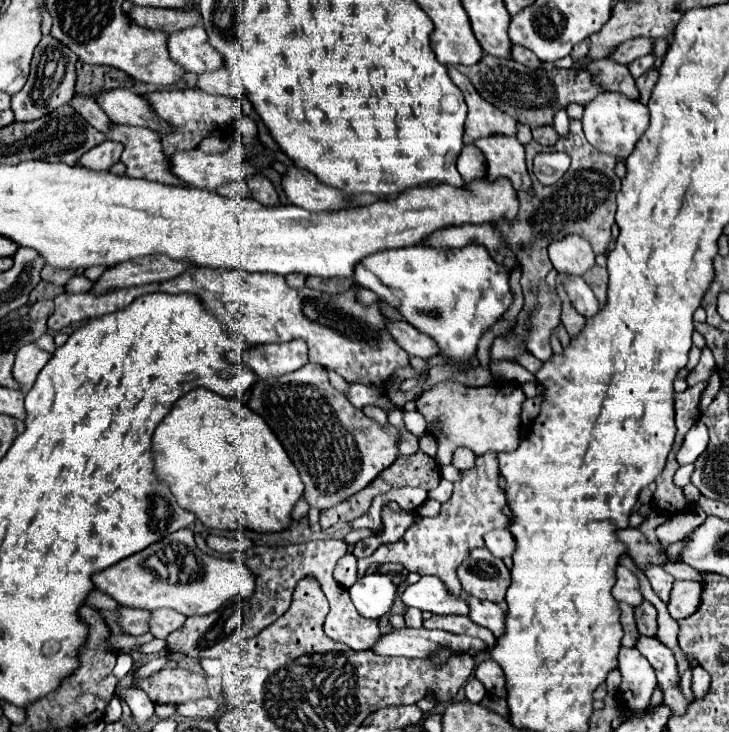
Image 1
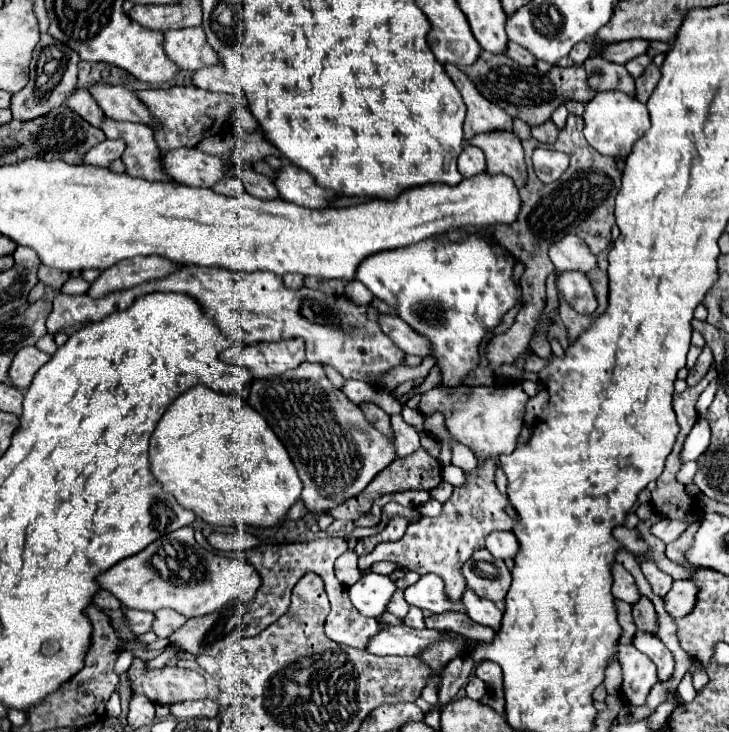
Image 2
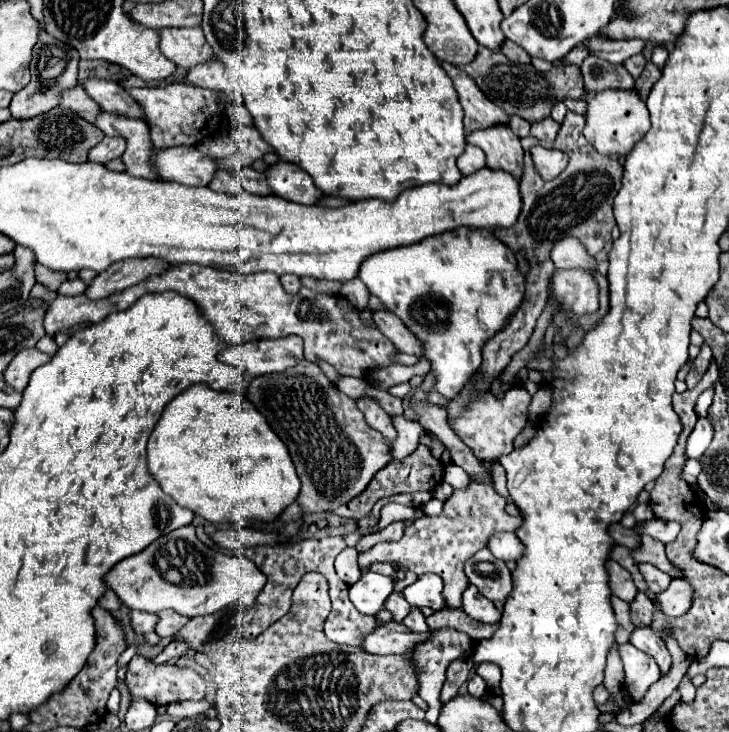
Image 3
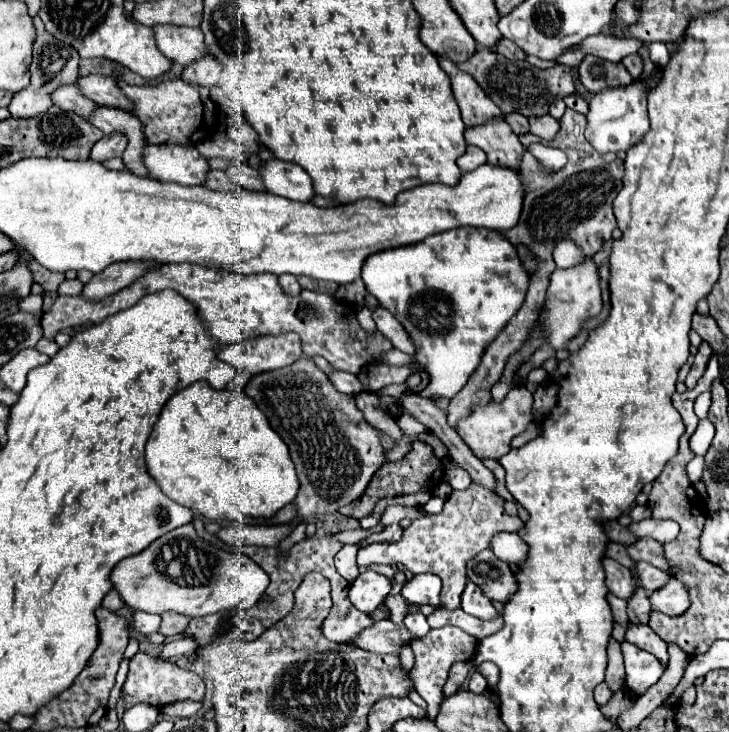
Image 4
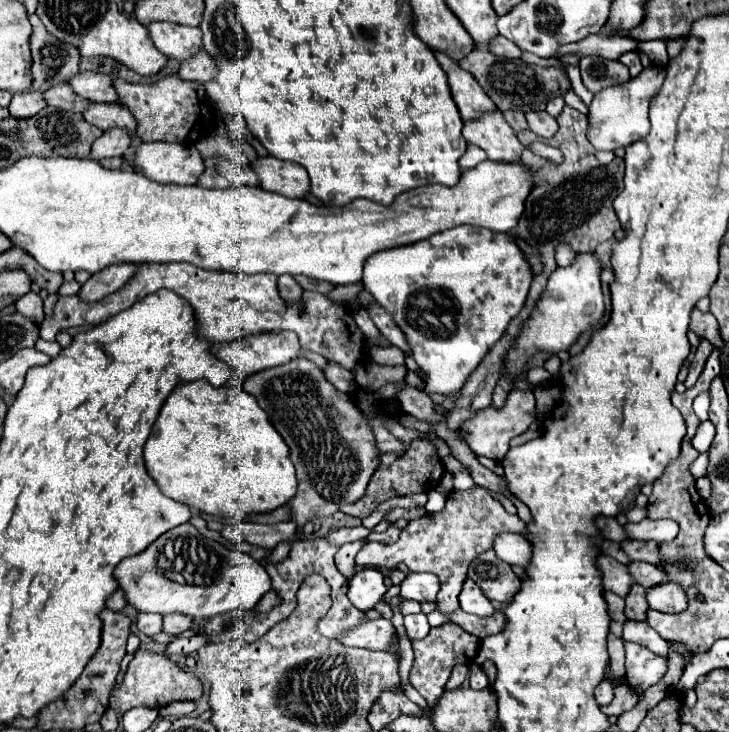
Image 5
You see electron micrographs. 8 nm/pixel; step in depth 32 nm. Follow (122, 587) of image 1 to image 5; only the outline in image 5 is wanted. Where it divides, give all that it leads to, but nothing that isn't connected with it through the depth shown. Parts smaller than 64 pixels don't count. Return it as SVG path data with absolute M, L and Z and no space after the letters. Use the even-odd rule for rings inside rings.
M194 526L168 530L144 552L122 560L114 576L138 612L180 612L192 618L210 618L236 608L252 610L272 586L260 562L240 550L230 550L214 540L206 540Z

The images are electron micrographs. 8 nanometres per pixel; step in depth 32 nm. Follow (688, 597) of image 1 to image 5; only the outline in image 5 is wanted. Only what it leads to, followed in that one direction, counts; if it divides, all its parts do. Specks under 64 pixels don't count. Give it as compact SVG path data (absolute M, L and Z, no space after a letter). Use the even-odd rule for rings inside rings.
M664 582L654 588L648 588L646 600L650 608L660 610L660 612L682 612L686 608L686 596L684 590L678 584Z

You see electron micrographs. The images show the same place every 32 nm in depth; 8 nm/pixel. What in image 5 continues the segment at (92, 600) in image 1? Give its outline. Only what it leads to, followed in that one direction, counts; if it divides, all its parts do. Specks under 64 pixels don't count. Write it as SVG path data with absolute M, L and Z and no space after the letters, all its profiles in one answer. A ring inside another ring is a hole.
M118 590L118 592L114 592L114 596L112 596L112 598L108 598L106 608L110 608L110 610L122 610L126 604L128 604L126 594L124 594L122 590Z

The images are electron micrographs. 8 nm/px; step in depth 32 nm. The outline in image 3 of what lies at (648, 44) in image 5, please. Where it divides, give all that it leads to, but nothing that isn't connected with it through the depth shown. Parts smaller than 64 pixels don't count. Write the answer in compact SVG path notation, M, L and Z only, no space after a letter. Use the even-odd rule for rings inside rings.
M654 44L654 46L652 46L652 62L654 62L658 68L662 68L662 66L666 64L666 60L668 60L668 50L666 50L666 46Z

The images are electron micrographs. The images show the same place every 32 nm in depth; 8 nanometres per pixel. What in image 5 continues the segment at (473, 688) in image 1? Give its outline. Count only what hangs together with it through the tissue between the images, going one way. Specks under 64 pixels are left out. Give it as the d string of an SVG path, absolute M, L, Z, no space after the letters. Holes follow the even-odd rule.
M472 664L472 666L470 666L470 686L476 688L476 690L480 690L480 688L486 688L488 684L490 684L490 682L488 682L488 676L486 676L486 672L482 670L482 666Z

